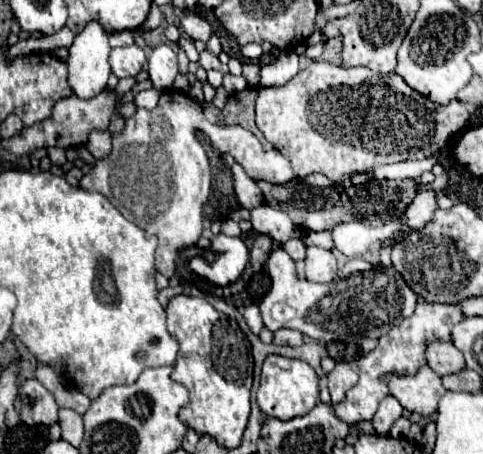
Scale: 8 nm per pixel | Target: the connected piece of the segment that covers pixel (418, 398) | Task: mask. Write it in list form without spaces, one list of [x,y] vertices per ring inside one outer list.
[[[428,365],[420,367],[416,375],[386,373],[384,383],[404,409],[408,409],[410,413],[416,411],[424,417],[436,411],[440,397],[446,393],[440,377]]]

